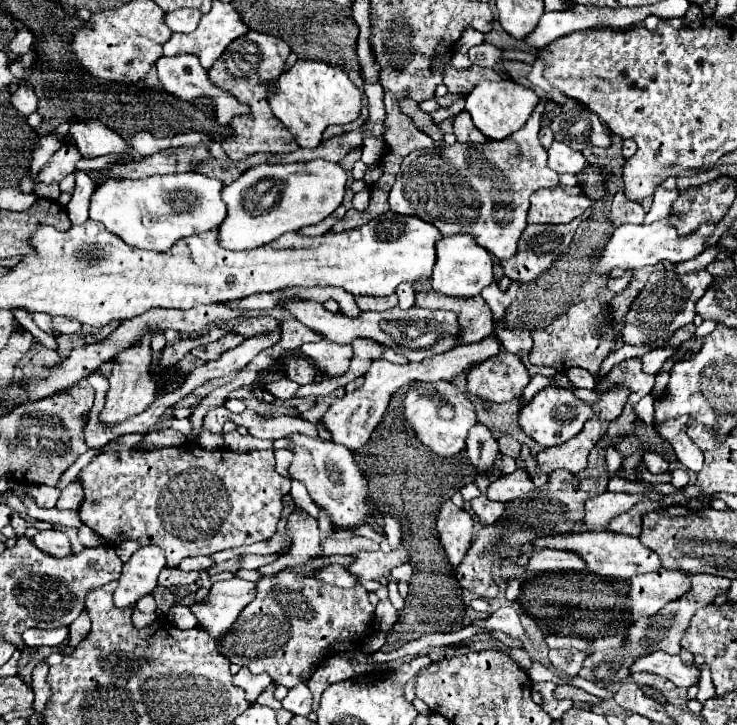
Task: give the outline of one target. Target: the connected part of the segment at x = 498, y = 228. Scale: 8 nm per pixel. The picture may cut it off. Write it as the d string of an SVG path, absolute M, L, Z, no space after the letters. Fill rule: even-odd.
M540 97L530 121L520 131L502 141L491 140L482 145L454 143L452 147L446 143L436 143L436 147L412 151L406 155L390 191L390 211L398 215L414 215L422 221L428 221L442 235L468 233L476 239L478 245L488 249L498 259L512 257L516 253L516 243L526 227L530 195L540 187L558 185L558 173L546 165L546 149L538 137L546 101L546 97Z

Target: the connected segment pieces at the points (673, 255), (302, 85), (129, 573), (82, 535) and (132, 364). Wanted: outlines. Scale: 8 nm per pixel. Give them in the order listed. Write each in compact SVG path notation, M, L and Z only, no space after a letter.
M666 219L656 221L652 225L620 225L620 227L614 229L614 233L612 233L610 241L604 245L604 249L600 253L596 253L594 273L606 275L616 267L620 267L624 271L648 267L648 265L656 265L664 259L668 259L672 263L694 259L696 255L700 255L704 251L704 243L712 233L714 233L714 225L700 225L696 233L692 233L688 237L680 237L676 233L676 229L668 225Z
M298 61L290 71L284 71L272 85L268 97L274 115L290 129L300 147L318 147L322 133L330 125L348 125L360 117L362 95L360 89L348 79L348 75L320 61Z
M148 545L138 549L130 561L122 567L122 575L118 579L118 589L114 593L116 607L134 607L138 599L150 595L156 587L160 571L166 567L164 551L156 545Z
M82 525L78 531L80 542L86 547L97 547L101 544L101 537L97 536L92 529L86 525Z
M146 331L130 349L124 349L122 353L118 353L114 357L114 369L110 375L110 389L106 393L106 405L100 413L100 417L106 423L118 423L130 415L138 415L142 413L146 407L152 405L152 401L156 399L156 383L150 371L152 365L152 349L150 349L150 339L152 339L152 331Z

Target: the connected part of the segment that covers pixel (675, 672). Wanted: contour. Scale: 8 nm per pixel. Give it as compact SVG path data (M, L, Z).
M662 651L640 657L632 665L632 671L634 673L636 671L646 671L646 673L660 675L664 679L670 679L676 687L684 687L684 689L696 685L698 679L700 679L698 665L684 663L680 659L680 655L668 655L668 653L662 653Z

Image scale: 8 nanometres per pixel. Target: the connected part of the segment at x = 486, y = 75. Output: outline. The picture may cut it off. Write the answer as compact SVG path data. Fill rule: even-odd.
M446 63L446 67L444 67L444 85L448 87L450 93L468 95L474 89L474 85L478 85L484 79L498 81L500 75L494 69L482 69L476 65L472 65L472 69L468 69L468 71L456 71L450 63Z

